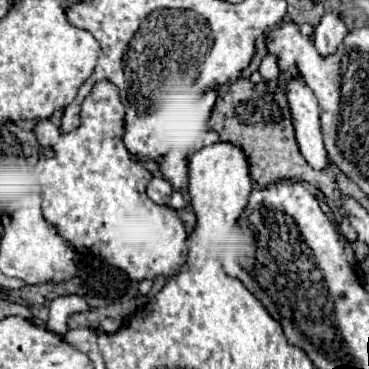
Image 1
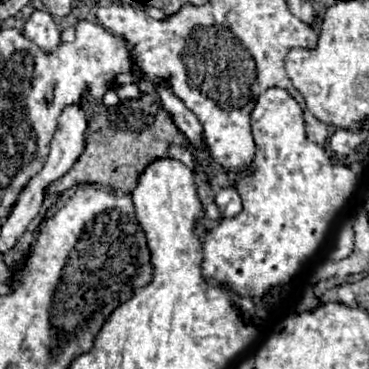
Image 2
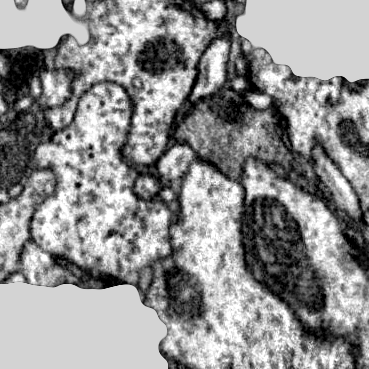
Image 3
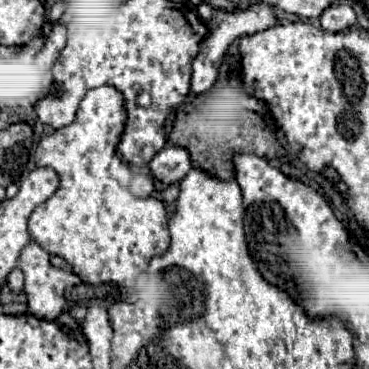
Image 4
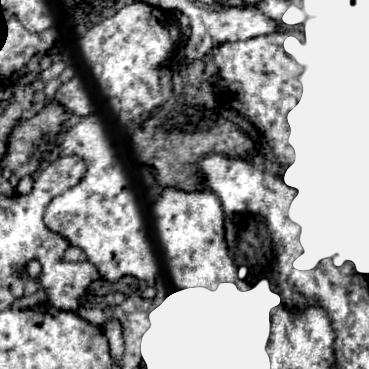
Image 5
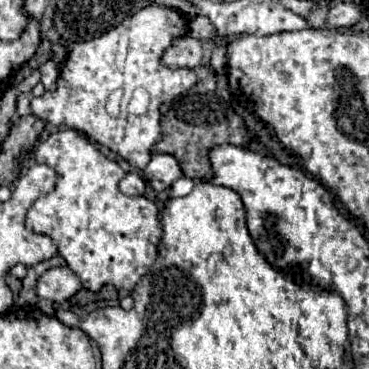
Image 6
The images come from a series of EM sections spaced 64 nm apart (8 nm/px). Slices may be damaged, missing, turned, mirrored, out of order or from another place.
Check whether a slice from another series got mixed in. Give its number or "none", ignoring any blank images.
none

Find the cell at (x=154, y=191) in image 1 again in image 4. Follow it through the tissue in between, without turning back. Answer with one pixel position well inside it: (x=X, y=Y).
(x=142, y=186)

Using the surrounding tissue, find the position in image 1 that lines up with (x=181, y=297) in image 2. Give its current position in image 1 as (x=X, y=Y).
(x=203, y=285)

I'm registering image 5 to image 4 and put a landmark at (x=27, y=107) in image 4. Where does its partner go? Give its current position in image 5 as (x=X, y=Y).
(x=54, y=96)

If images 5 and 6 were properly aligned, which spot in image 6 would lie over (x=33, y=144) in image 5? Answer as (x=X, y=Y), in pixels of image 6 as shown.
(x=12, y=152)

